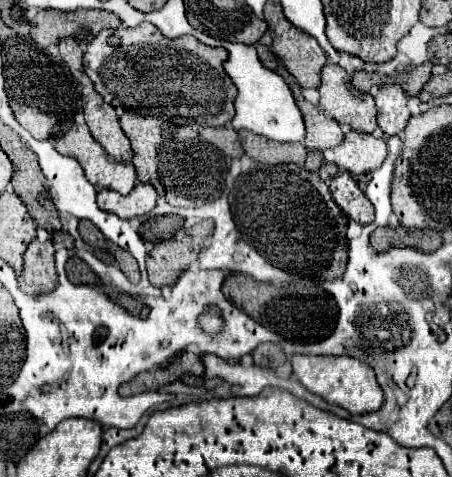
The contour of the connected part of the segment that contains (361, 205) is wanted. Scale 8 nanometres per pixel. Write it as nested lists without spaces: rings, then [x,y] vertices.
[[[339,172],[331,180],[331,194],[333,200],[339,204],[339,208],[355,222],[369,224],[373,222],[373,204],[369,198],[361,192],[357,182],[351,178],[349,172]]]

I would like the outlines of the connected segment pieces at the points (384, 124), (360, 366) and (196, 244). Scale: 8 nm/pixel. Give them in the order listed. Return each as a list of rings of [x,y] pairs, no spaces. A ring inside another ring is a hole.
[[[383,86],[379,88],[377,96],[377,124],[387,136],[397,136],[405,130],[409,122],[409,108],[407,108],[407,96],[401,86]]]
[[[293,356],[291,358],[293,374],[297,380],[313,394],[321,396],[323,400],[345,408],[349,414],[367,414],[377,412],[383,406],[383,392],[375,380],[375,372],[371,366],[363,364],[361,360],[349,356]]]
[[[203,220],[193,228],[179,230],[173,238],[155,244],[151,254],[147,256],[147,272],[149,282],[157,288],[173,286],[181,272],[189,268],[191,262],[197,260],[199,250],[205,246],[207,236],[213,234],[213,222]]]

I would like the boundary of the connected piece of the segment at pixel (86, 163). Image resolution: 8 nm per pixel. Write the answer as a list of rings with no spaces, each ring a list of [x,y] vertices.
[[[73,126],[57,140],[55,148],[63,156],[73,156],[83,166],[87,180],[97,188],[115,190],[127,196],[137,184],[135,168],[131,164],[109,160],[103,146],[93,140],[87,126]]]

